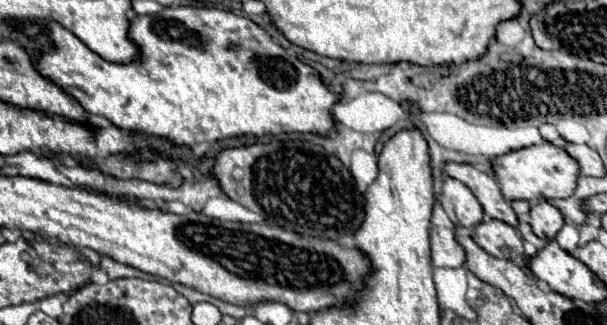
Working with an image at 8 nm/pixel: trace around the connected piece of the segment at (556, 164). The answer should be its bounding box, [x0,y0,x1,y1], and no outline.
[493,142,579,200]

